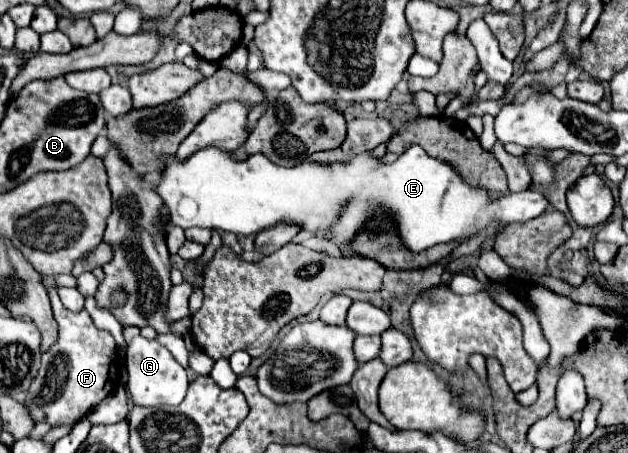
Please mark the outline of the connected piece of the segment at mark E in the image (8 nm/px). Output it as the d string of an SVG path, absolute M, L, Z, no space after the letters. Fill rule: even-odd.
M420 146L408 148L392 164L382 164L378 158L366 152L356 156L348 164L312 164L306 160L294 168L276 166L262 154L254 154L238 162L230 156L230 152L224 152L218 148L204 148L184 162L178 162L176 158L168 158L164 174L162 174L162 182L156 186L156 192L160 194L162 202L170 208L172 224L182 228L192 228L192 226L216 228L224 232L234 232L238 236L240 234L248 236L248 234L258 234L260 230L280 222L292 222L306 230L316 232L318 238L324 238L326 230L332 228L332 242L338 244L340 248L348 248L348 242L360 232L360 228L368 220L372 220L372 214L380 208L392 214L404 244L412 252L422 252L442 242L472 238L490 222L498 222L500 226L506 226L512 222L528 222L550 208L548 198L532 190L524 190L518 194L508 192L500 196L498 200L488 200L486 190L470 188L468 184L464 184L460 174L456 174L456 170L450 164L436 162L436 158L430 158ZM344 202L348 202L348 208L336 220L336 210Z

